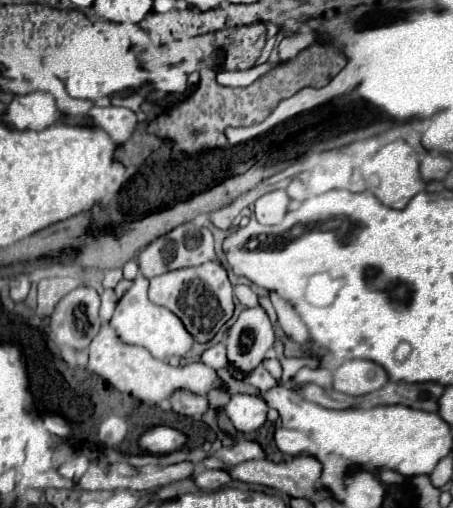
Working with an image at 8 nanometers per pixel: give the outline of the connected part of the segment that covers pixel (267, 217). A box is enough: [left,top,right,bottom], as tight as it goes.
[254,189,290,225]

